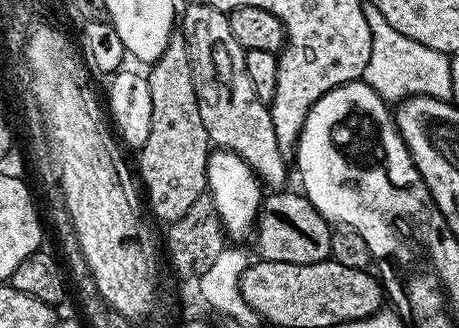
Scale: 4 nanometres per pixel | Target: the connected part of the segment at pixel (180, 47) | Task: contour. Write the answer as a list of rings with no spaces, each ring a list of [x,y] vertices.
[[[172,35],[169,46],[165,46],[161,58],[150,65],[146,77],[149,82],[149,95],[153,101],[153,122],[149,125],[149,139],[137,152],[139,156],[137,176],[141,184],[143,179],[145,200],[146,203],[147,200],[151,203],[152,214],[159,220],[170,222],[189,214],[197,198],[201,198],[208,191],[207,160],[213,151],[211,139],[205,130],[205,122],[201,122],[201,110],[197,106],[197,90],[193,86],[193,66],[189,62],[189,50],[185,46],[183,35]]]

